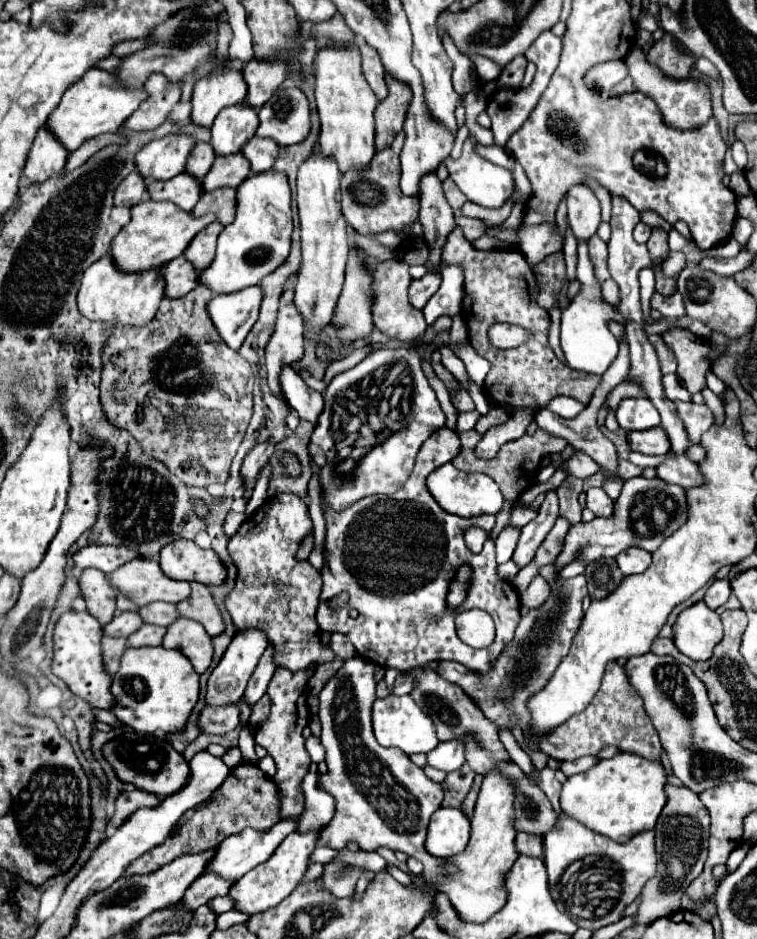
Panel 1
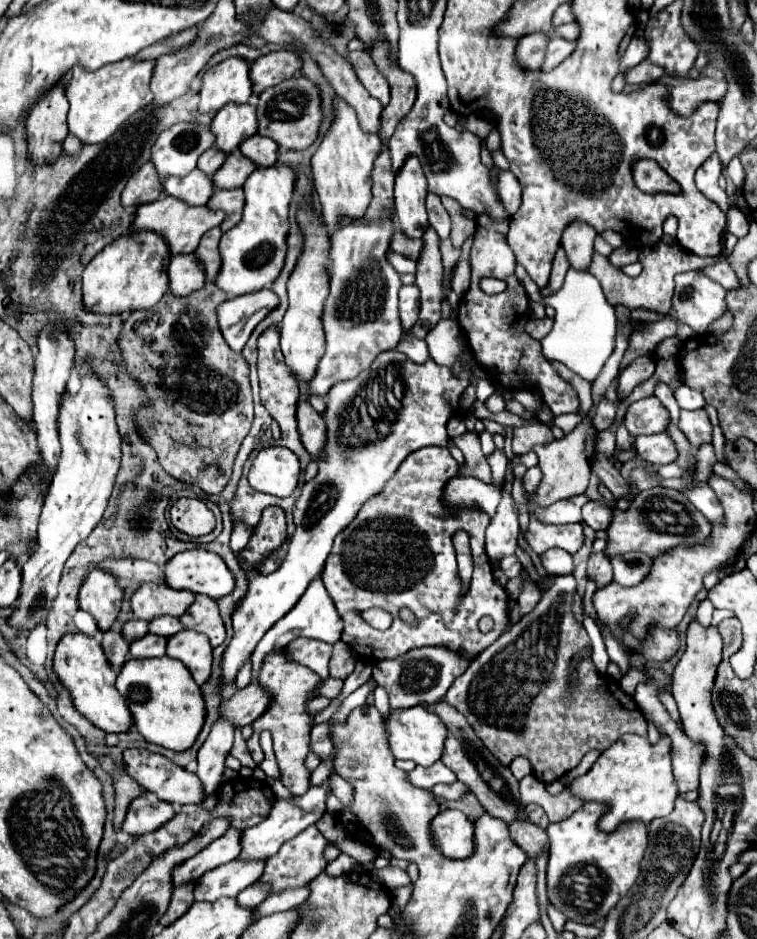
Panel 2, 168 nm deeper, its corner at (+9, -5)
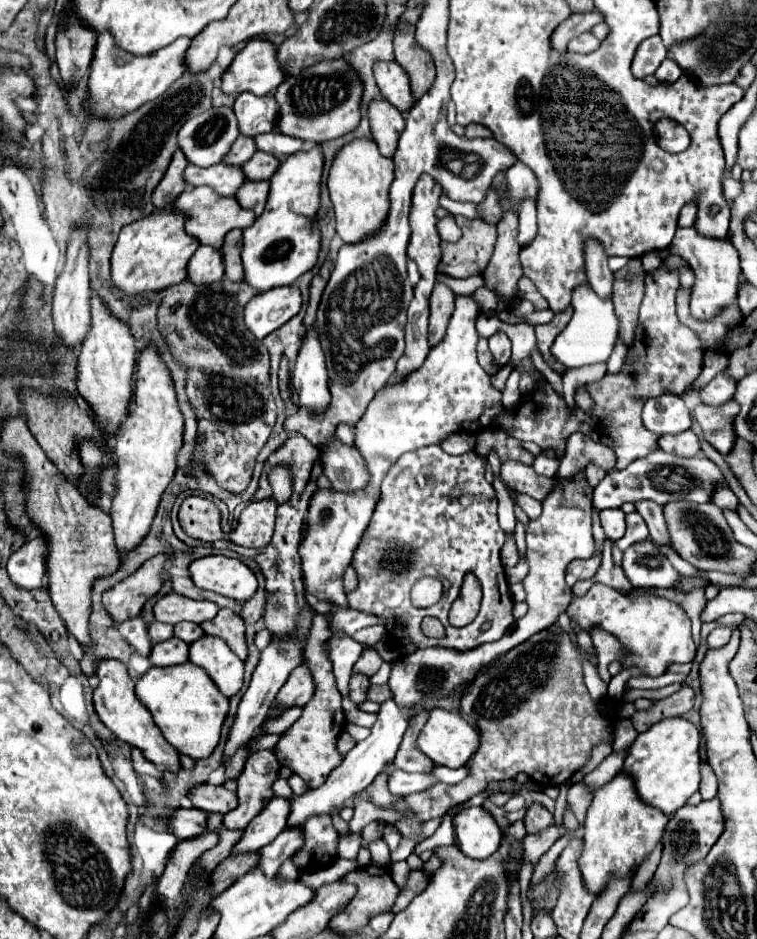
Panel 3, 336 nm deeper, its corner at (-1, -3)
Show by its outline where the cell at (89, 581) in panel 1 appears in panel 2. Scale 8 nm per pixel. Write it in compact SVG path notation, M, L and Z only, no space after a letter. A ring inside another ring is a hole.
M93 569L79 587L79 607L93 615L99 631L107 631L117 619L123 591L105 571Z

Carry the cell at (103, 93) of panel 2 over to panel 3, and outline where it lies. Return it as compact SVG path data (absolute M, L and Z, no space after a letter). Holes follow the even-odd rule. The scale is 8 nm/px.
M99 33L89 73L91 113L101 117L123 117L123 113L131 113L133 109L161 97L161 93L165 93L165 89L169 89L169 85L185 73L185 53L189 45L191 39L177 39L177 43L171 43L155 53L131 55L115 45L113 35Z

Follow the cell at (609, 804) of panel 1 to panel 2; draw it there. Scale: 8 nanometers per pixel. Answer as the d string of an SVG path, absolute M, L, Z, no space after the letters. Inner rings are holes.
M623 735L601 753L585 775L575 777L567 789L583 803L595 801L607 807L605 815L597 823L601 831L615 831L625 821L643 821L649 825L653 819L669 815L673 811L673 801L679 795L671 771L667 739L661 739L651 747L651 743L639 735Z

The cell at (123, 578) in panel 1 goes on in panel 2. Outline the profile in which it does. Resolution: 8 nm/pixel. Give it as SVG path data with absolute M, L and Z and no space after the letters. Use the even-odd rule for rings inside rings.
M143 583L131 595L131 609L135 619L149 621L157 615L173 615L179 617L191 605L191 591L177 591L163 583Z

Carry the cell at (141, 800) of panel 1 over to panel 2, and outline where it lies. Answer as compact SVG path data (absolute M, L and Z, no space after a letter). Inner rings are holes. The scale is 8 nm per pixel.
M141 795L131 801L121 829L131 835L143 835L143 833L155 831L163 823L167 823L167 819L171 819L171 815L175 815L177 809L179 807L175 807L171 803L149 801L147 797Z

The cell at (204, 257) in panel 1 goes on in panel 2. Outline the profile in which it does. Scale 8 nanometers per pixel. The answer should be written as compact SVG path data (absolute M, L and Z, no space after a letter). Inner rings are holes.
M219 227L207 231L207 233L203 235L203 239L199 241L199 247L195 249L197 259L201 261L201 265L203 265L203 269L205 269L207 281L213 281L215 275L217 275L217 271L219 271L219 249L217 249L217 245L219 245L221 235L223 235L223 233L221 233Z

